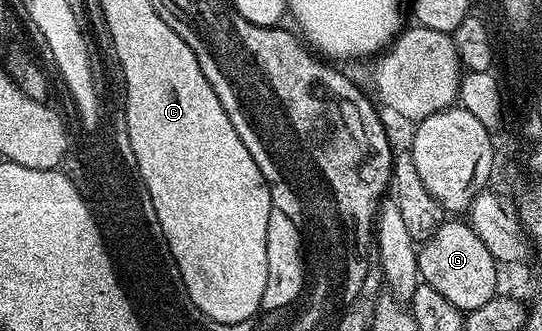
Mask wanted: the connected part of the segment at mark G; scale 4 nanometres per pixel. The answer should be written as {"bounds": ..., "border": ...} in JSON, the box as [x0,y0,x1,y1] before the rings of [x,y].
{"bounds":[417,222,498,313],"border":[[[468,222],[442,223],[440,229],[420,244],[417,252],[419,261],[419,273],[423,282],[431,285],[431,289],[443,293],[451,305],[458,307],[462,313],[471,309],[479,309],[491,297],[498,294],[496,285],[496,267],[498,262],[491,257],[487,245],[479,241],[479,237],[473,232]]]}

